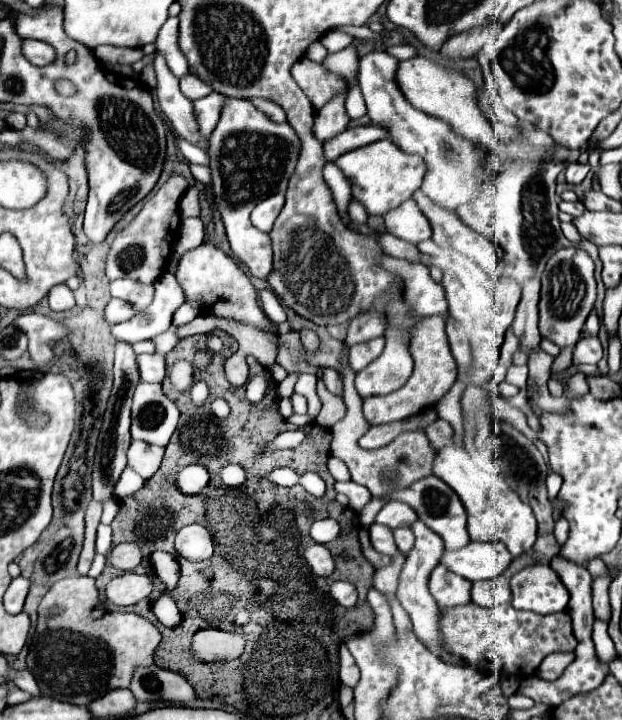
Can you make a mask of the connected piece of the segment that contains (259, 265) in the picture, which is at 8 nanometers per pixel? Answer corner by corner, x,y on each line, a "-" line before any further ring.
225,98
217,128
209,136
209,170
211,170
211,192
215,208
225,224
225,234
233,256
243,262
251,276
267,278
273,268
271,240
269,234
257,230
249,214
265,198
277,192
285,192
287,182
295,170
301,142
295,130
283,122
275,124
265,114
255,110
249,100

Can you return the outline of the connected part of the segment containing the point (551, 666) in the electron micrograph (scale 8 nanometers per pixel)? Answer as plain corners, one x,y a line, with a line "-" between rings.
557,652
557,654
548,655
540,664
537,670
537,676
543,680
557,680
561,678
565,666
569,666
569,662
573,662
575,658
574,652

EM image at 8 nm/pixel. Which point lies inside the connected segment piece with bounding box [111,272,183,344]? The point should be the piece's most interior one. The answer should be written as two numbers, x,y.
156,319

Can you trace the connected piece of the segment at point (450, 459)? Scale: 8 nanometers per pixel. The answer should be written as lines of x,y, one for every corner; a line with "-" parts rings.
437,419
425,426
425,434
429,438
429,444
433,446
435,460
433,460
433,474
441,478
453,492
461,498
465,510
467,510
467,532
469,538
475,542
491,542
501,540
505,542
507,550
513,556
519,556
535,544
537,538
537,522
533,512
527,504
517,498
517,494
509,488
509,484
503,480
501,474
489,474
481,472
479,466
475,466
469,458
469,454
459,448
453,442
453,428
447,420

